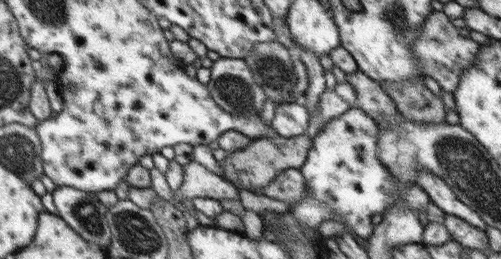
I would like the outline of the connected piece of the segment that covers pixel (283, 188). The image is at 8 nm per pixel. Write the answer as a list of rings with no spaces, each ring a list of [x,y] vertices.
[[[297,168],[283,170],[268,186],[253,191],[256,194],[263,194],[276,200],[282,200],[289,205],[300,202],[307,196],[305,189],[305,178]]]

